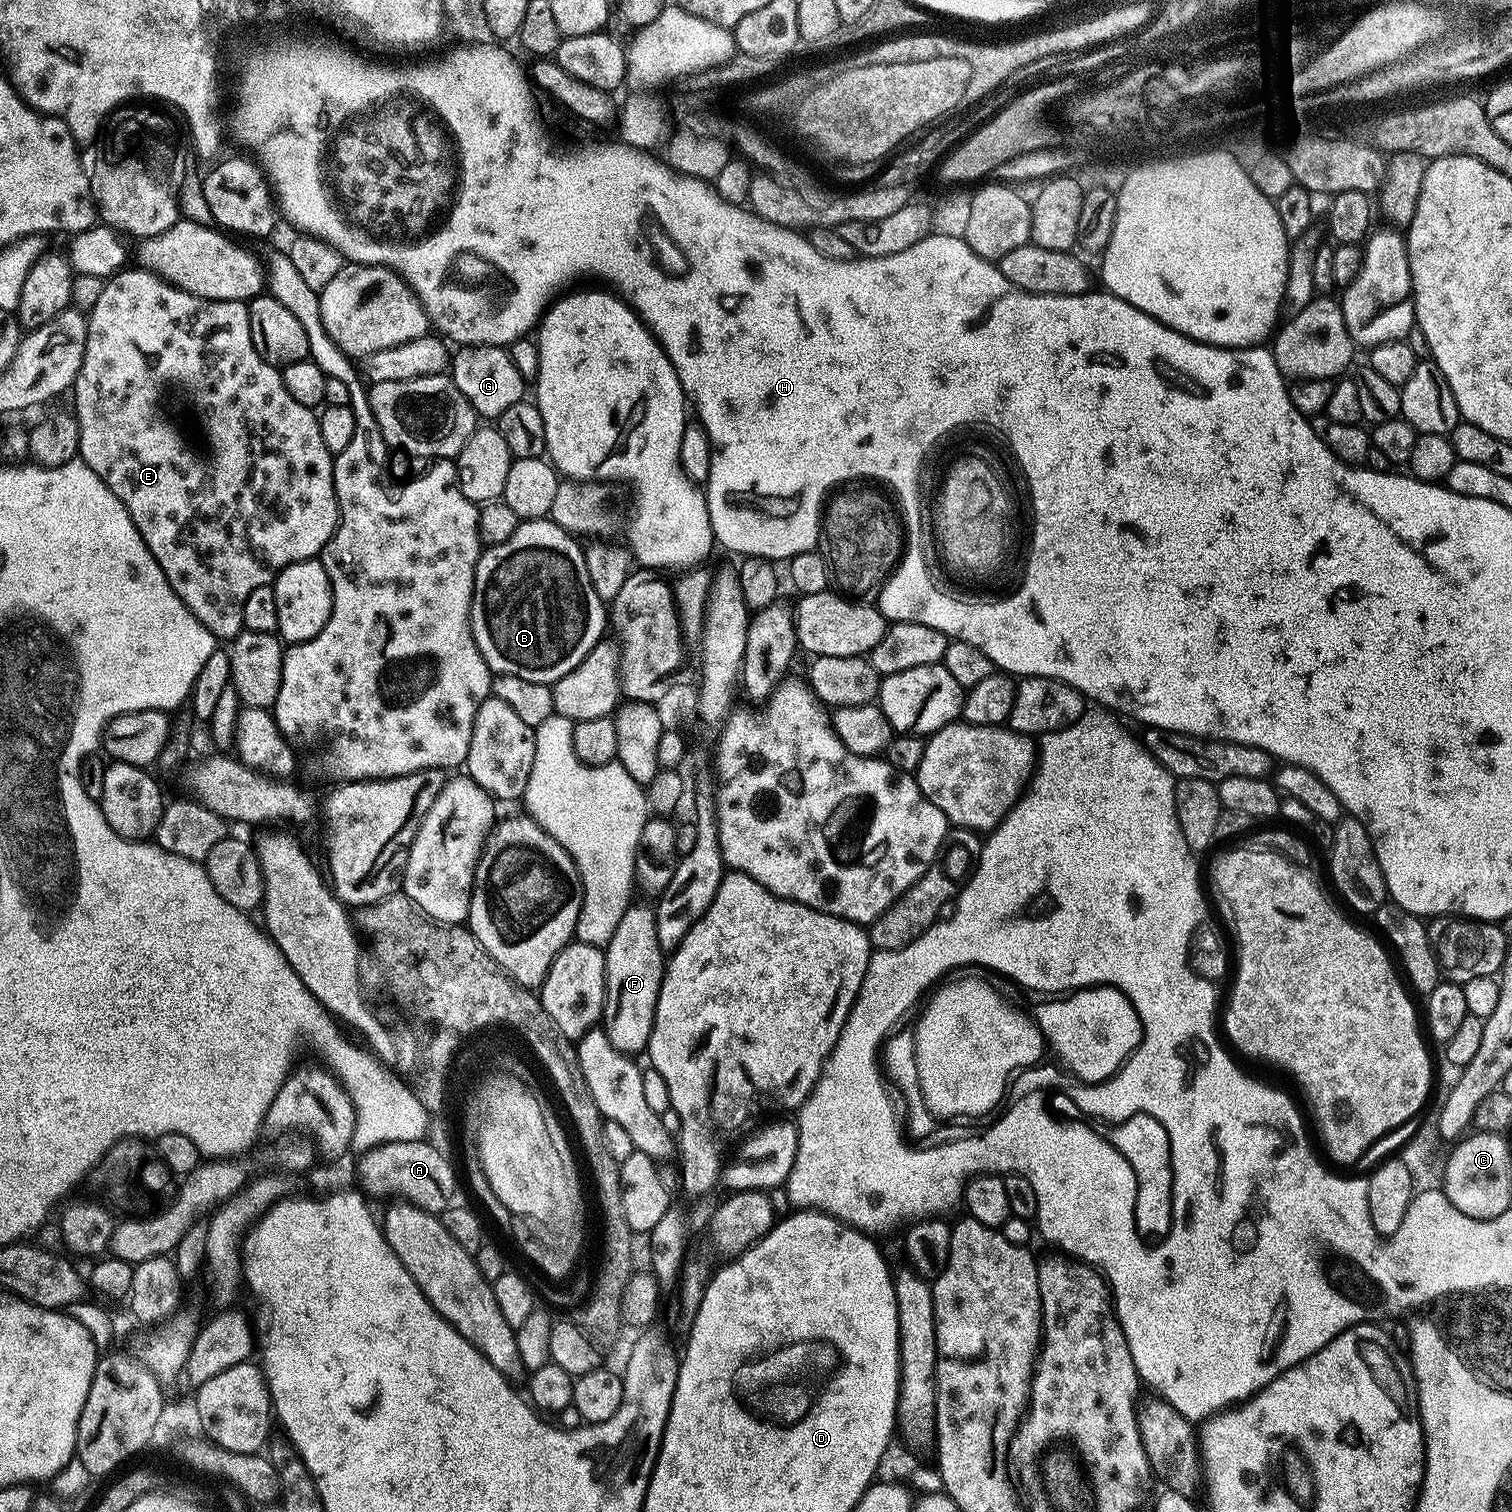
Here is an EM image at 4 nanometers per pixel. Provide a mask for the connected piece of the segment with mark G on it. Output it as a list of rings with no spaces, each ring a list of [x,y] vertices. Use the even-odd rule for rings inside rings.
[[[469,344],[455,349],[450,360],[450,375],[454,386],[462,390],[466,402],[476,412],[477,417],[485,421],[495,421],[502,410],[514,406],[514,402],[525,399],[526,382],[522,374],[518,374],[518,366],[514,366],[512,353],[507,347],[498,344]]]

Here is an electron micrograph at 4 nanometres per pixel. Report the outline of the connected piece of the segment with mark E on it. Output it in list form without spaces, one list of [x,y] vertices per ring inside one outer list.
[[[132,266],[132,269],[130,268],[117,272],[115,276],[105,283],[98,302],[94,303],[91,311],[86,316],[88,321],[86,350],[84,351],[82,366],[78,370],[74,385],[74,393],[76,392],[74,415],[80,424],[79,459],[83,460],[86,466],[90,466],[90,470],[94,470],[94,474],[98,474],[98,478],[102,478],[102,482],[106,482],[106,486],[110,486],[110,490],[114,490],[118,502],[122,502],[122,506],[130,514],[134,526],[138,526],[138,534],[142,534],[150,554],[154,554],[158,566],[162,566],[162,574],[166,574],[174,594],[178,594],[178,598],[182,598],[182,602],[190,610],[190,614],[194,614],[194,618],[198,618],[198,622],[202,622],[202,626],[206,626],[206,630],[210,630],[210,634],[214,634],[217,641],[224,642],[225,640],[225,642],[231,642],[235,640],[236,635],[244,628],[242,606],[246,606],[246,598],[250,598],[252,591],[258,590],[258,586],[272,584],[277,574],[286,566],[319,557],[326,546],[326,542],[330,542],[330,538],[336,533],[336,526],[340,523],[340,507],[336,501],[336,491],[334,490],[334,466],[332,465],[334,453],[326,450],[326,442],[322,442],[319,415],[313,409],[302,406],[302,402],[297,402],[290,395],[290,390],[286,390],[286,382],[284,381],[281,369],[275,364],[267,364],[262,358],[262,354],[258,354],[258,350],[254,346],[254,338],[250,338],[250,314],[248,313],[248,305],[245,301],[204,300],[201,296],[184,292],[182,289],[174,287],[173,284],[167,284],[160,276],[156,276],[152,272],[146,272],[139,266]]]

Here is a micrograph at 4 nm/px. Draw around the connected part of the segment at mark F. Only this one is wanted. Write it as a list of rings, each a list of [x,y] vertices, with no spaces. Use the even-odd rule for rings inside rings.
[[[639,902],[629,906],[626,914],[622,914],[622,922],[618,922],[618,930],[614,930],[614,938],[610,938],[603,953],[606,962],[606,994],[602,1031],[618,1051],[643,1053],[650,1042],[666,967],[666,954],[658,942],[655,907],[647,908]]]

